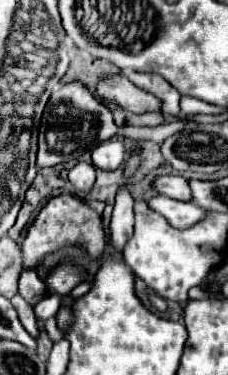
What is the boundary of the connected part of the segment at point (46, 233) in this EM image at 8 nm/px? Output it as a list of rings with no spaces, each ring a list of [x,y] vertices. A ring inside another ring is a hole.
[[[62,194],[52,198],[38,214],[34,224],[30,226],[24,242],[22,242],[22,254],[24,254],[24,268],[38,266],[40,258],[54,252],[56,248],[62,248],[66,244],[82,244],[92,258],[100,258],[104,250],[104,230],[102,230],[102,216],[96,214],[90,206],[74,198],[72,194]]]

